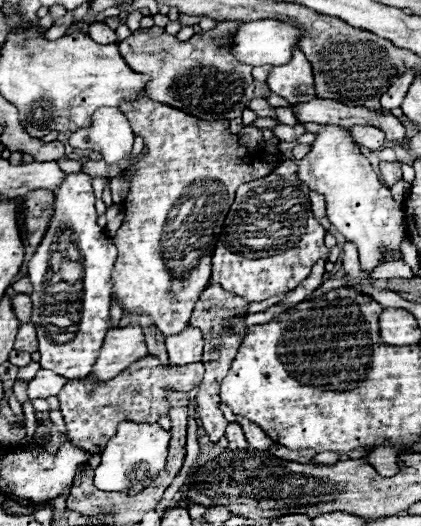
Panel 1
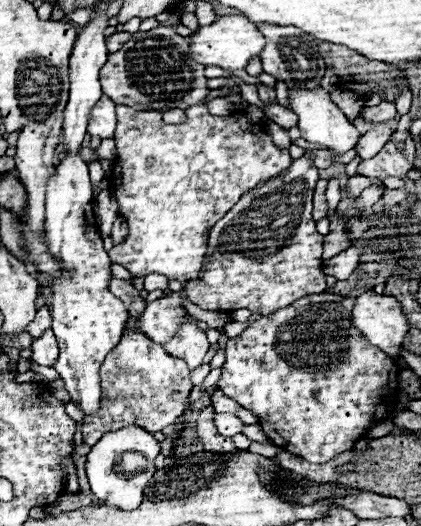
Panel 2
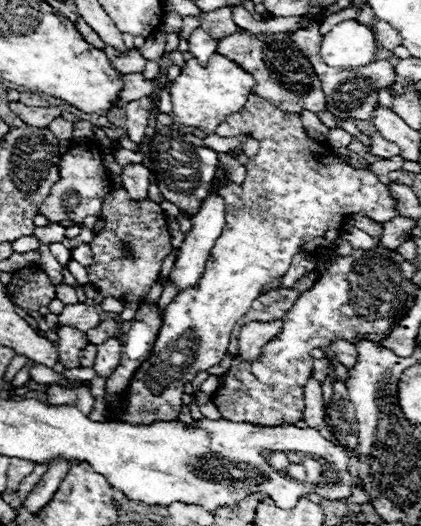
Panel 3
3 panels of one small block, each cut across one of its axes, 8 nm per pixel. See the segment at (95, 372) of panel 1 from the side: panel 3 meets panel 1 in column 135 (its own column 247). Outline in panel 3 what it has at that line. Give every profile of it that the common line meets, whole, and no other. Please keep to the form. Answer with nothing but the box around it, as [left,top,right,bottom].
[238,320,282,362]

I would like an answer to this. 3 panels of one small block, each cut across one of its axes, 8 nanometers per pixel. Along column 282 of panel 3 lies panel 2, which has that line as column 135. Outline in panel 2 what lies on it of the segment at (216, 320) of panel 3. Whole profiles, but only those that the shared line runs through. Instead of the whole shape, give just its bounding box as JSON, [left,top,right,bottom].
[108,104,292,280]

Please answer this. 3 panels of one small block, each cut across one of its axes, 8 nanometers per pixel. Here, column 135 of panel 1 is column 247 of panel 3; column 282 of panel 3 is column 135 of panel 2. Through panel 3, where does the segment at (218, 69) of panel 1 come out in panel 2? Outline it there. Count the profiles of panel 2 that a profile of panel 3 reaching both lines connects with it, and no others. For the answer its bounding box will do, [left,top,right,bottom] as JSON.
[100,26,208,110]

